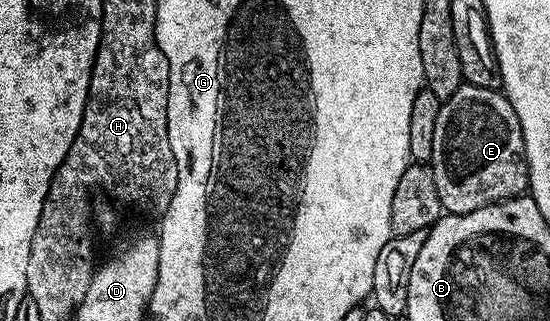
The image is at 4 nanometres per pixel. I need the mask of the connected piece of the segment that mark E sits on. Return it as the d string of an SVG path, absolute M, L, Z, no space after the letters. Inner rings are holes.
M463 82L456 90L456 94L452 94L447 100L442 101L440 114L436 114L436 135L432 138L432 158L428 163L436 178L436 194L440 194L443 209L452 216L468 214L472 210L480 210L489 204L495 204L501 200L510 200L514 196L521 196L530 187L530 167L526 164L526 147L524 146L524 134L520 130L520 118L516 118L516 110L512 110L512 106L506 101L505 95L496 88L472 86Z

